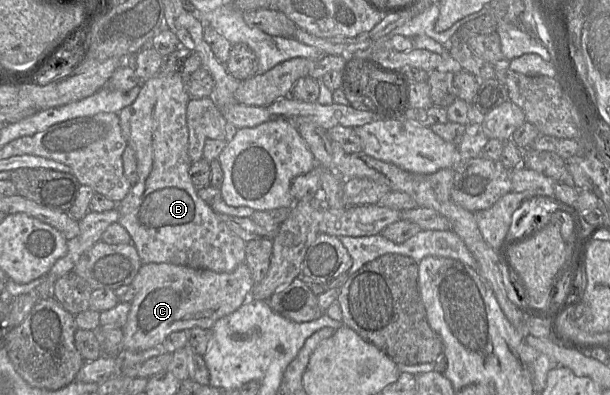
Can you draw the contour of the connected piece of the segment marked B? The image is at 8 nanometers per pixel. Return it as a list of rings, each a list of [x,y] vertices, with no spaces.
[[[179,74],[154,76],[141,82],[136,100],[119,113],[122,134],[136,153],[138,181],[126,197],[117,204],[118,223],[129,233],[142,264],[170,263],[217,273],[233,272],[246,259],[246,242],[231,231],[197,193],[190,176],[192,164],[188,155],[189,132],[186,110],[190,96],[185,79]]]

